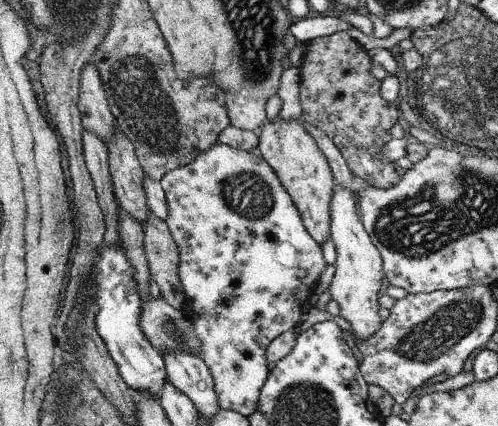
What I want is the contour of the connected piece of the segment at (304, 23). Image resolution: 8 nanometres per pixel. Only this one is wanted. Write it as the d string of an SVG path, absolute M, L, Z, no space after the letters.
M314 16L314 18L303 18L290 25L290 32L298 41L308 44L316 37L322 38L336 34L337 32L348 31L352 25L338 16Z

